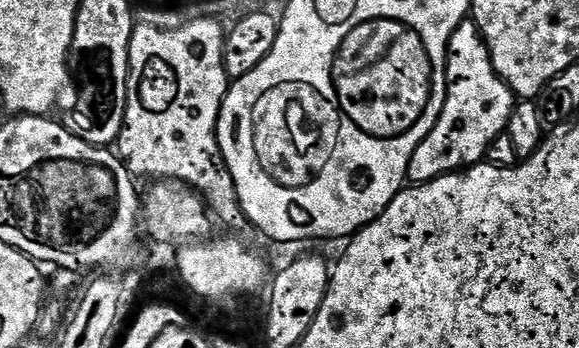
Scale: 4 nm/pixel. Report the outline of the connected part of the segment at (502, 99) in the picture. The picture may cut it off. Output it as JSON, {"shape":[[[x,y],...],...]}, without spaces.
{"shape":[[[466,19],[453,31],[448,44],[448,94],[442,115],[438,115],[438,123],[434,123],[430,135],[418,143],[410,159],[408,181],[433,181],[436,177],[463,171],[469,165],[481,164],[487,158],[484,156],[488,148],[499,137],[501,140],[507,130],[513,104],[512,88],[496,74],[480,28],[475,21]]]}

